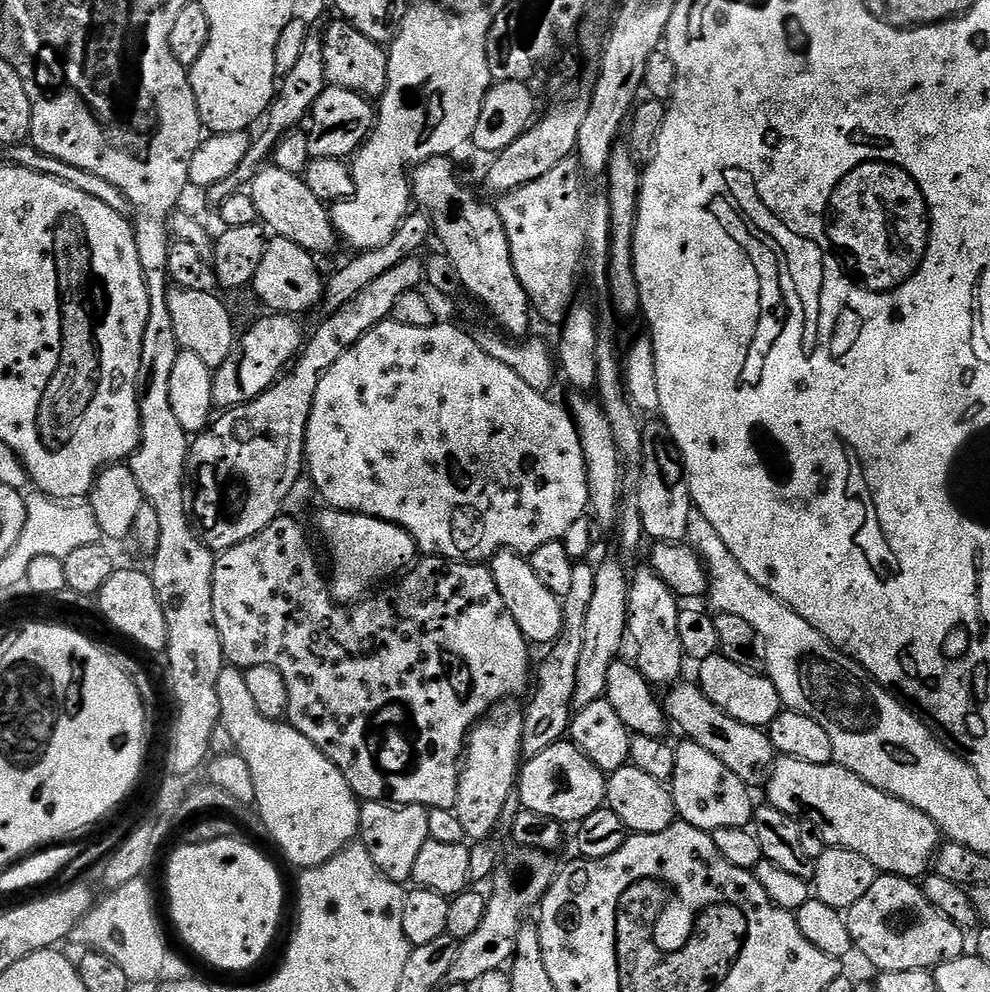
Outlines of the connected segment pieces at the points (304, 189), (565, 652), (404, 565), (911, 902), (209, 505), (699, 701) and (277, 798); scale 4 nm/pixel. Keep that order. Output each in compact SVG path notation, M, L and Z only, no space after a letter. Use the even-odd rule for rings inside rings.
M265 166L252 179L250 194L254 198L257 217L265 229L271 230L276 236L286 238L313 254L328 252L338 244L331 211L325 201L310 194L310 186L306 186L301 177L286 174L286 170L278 170L275 166Z
M578 562L575 563L575 568L573 571L573 580L570 585L570 591L568 594L566 594L562 598L562 606L563 606L563 630L560 631L560 636L557 638L555 643L549 647L549 652L546 656L546 658L543 660L541 666L539 663L539 666L537 667L536 670L536 675L538 674L538 680L534 684L537 684L537 688L528 704L528 708L525 707L524 710L524 720L523 720L523 736L522 736L522 746L520 747L521 755L525 759L532 759L537 756L542 750L548 749L550 746L559 743L566 735L567 732L569 731L569 728L571 727L571 719L574 715L574 705L573 705L573 696L574 696L574 689L575 689L575 683L577 682L577 670L578 670L578 663L579 663L579 655L582 654L582 648L585 645L585 636L586 636L586 612L590 608L590 601L591 601L591 595L594 594L594 578L596 577L596 571L595 567L590 563L588 565L588 562Z
M324 510L320 516L320 532L332 551L330 591L345 606L365 599L381 582L403 573L418 556L416 543L409 532L402 530L397 524L357 512Z
M877 875L874 886L864 897L858 898L852 908L847 909L848 925L852 935L855 951L861 952L880 972L897 972L898 970L935 970L942 962L965 955L965 929L957 926L938 906L930 906L923 887L919 883L905 880L902 876Z
M411 256L398 262L394 270L386 270L386 274L381 274L376 281L370 282L370 286L366 286L366 290L362 290L358 298L350 298L350 302L335 309L331 313L333 316L326 317L317 326L316 333L313 336L311 333L307 337L291 371L281 376L257 400L251 400L237 408L221 411L212 423L191 441L188 467L194 476L196 472L194 520L198 525L200 539L213 554L225 552L254 538L262 530L266 530L266 526L270 526L270 522L274 522L277 516L285 511L286 496L290 494L290 490L302 477L306 468L304 439L314 394L318 390L318 382L322 382L324 372L330 370L330 366L334 366L334 362L338 362L338 358L342 358L342 354L346 354L350 346L357 344L370 329L392 316L392 311L400 296L417 291L421 287L419 284L425 283L424 265L423 259Z
M677 682L671 685L667 689L668 697L663 697L662 705L667 719L673 725L676 723L685 732L683 735L687 739L702 746L702 750L710 750L710 754L714 754L714 758L718 758L722 766L734 770L734 774L738 774L738 778L742 778L744 784L767 785L772 766L778 759L776 747L770 742L767 731L750 726L746 722L738 722L738 718L730 718L730 714L726 714L718 706L714 706L710 698L706 698L699 683L684 683Z
M225 666L222 674L218 674L218 706L220 719L234 738L236 751L242 758L246 758L246 766L250 766L250 774L254 774L254 807L260 813L262 822L266 822L270 840L280 847L281 854L296 870L322 866L357 839L361 801L338 770L338 766L334 766L334 762L330 762L330 758L326 758L326 754L322 754L322 750L318 750L318 746L314 746L310 738L303 736L291 724L267 720L258 706L254 706L250 686L246 686L244 672L239 667Z

